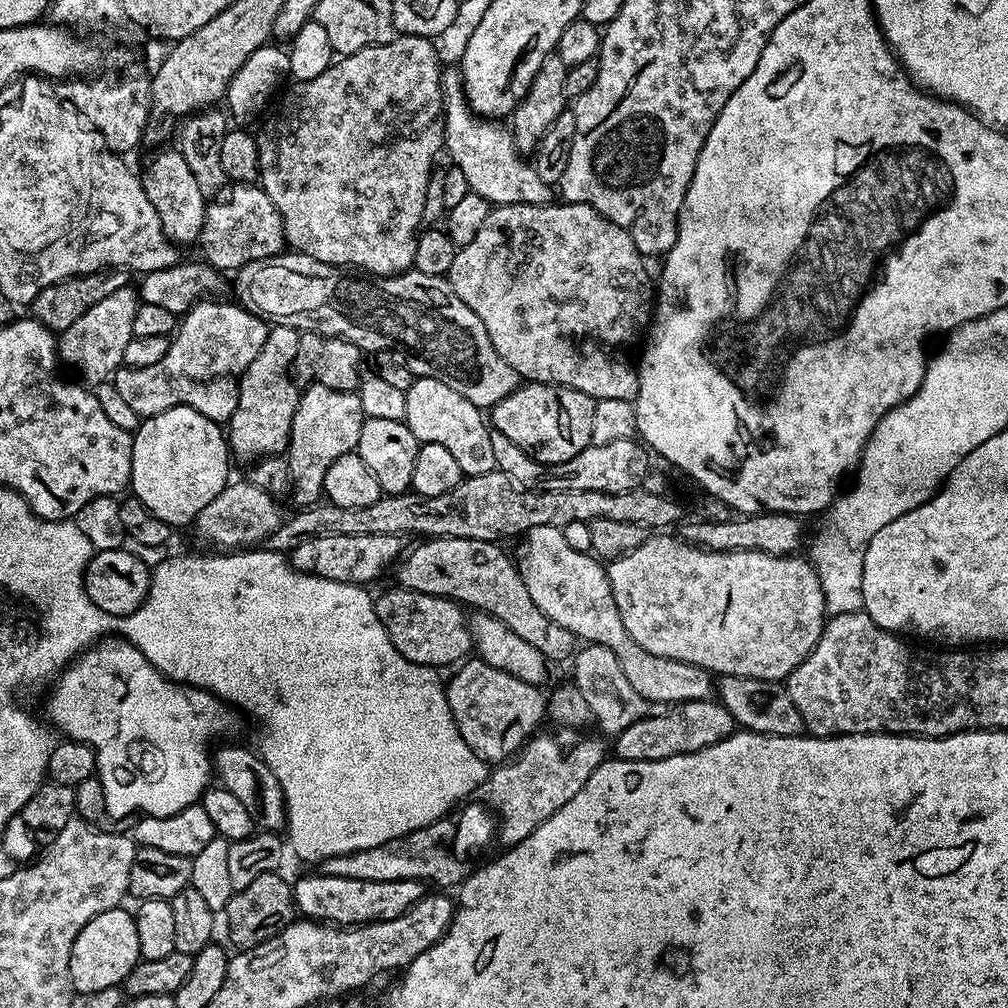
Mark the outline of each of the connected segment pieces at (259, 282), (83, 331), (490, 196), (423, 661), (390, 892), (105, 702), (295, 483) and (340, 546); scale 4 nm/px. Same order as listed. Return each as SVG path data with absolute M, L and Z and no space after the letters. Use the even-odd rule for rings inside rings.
M285 250L279 256L271 256L258 262L250 262L235 273L236 296L240 307L247 312L255 312L267 318L273 325L285 324L297 332L316 332L322 337L341 336L343 340L354 342L365 353L375 354L387 348L396 348L409 359L408 365L415 376L438 378L453 390L458 390L462 398L470 398L474 406L490 410L502 398L506 398L516 388L521 387L522 378L494 350L482 318L454 294L447 278L422 274L415 270L401 272L398 276L373 276L356 270L318 262L295 250Z
M135 287L114 290L107 298L102 298L95 306L90 306L78 322L71 324L58 336L58 356L77 372L85 385L95 386L111 381L117 368L124 364L126 342L134 336L134 314L140 309L142 301Z
M457 98L456 101L449 103L446 108L446 119L444 122L444 148L446 152L449 152L452 155L451 163L458 170L462 170L462 175L466 178L466 182L468 183L468 191L478 193L482 198L486 198L489 202L489 205L499 206L501 204L551 204L554 200L554 188L553 185L547 184L546 182L542 182L542 178L538 178L538 174L536 173L535 167L531 163L526 164L517 151L516 144L512 141L512 133L509 131L507 127L504 128L500 122L489 122L487 119L481 118L475 112L471 111L465 103L463 99Z
M393 586L375 597L374 606L395 649L415 664L442 668L444 664L461 661L473 647L467 615L464 616L463 607L449 597L432 596Z
M323 874L304 876L294 884L296 907L301 917L341 926L398 918L406 910L410 910L410 906L417 904L425 892L425 885L418 880L362 882L358 878L338 878Z
M104 638L85 648L75 660L71 661L55 677L52 686L52 693L48 696L49 718L47 717L47 719L50 721L51 727L61 737L74 740L78 744L85 744L96 755L94 775L102 786L104 811L109 817L113 816L114 819L120 820L123 816L130 815L131 812L136 812L135 814L143 813L146 816L173 816L178 814L178 810L186 810L186 806L197 803L200 797L204 795L205 790L209 788L211 780L208 779L213 779L214 776L214 756L210 748L208 752L208 740L222 735L223 732L230 731L232 728L232 715L234 715L233 709L225 704L224 701L218 699L213 692L208 692L205 688L196 688L192 684L179 684L177 680L171 680L170 677L163 676L145 658L142 650L138 650L135 644L129 644L123 638Z
M313 382L301 391L286 449L288 470L292 475L290 496L297 500L297 505L315 504L321 499L326 470L330 470L332 463L342 458L342 454L356 451L358 434L365 419L362 402L356 392L332 390L319 382Z
M326 534L306 538L297 544L290 553L290 563L296 571L310 576L368 586L371 580L378 579L388 567L391 569L401 559L400 543L401 537L390 534Z

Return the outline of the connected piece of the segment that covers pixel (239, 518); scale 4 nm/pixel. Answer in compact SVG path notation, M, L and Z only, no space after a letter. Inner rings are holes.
M230 482L222 490L222 494L218 494L218 498L214 498L214 502L210 502L210 506L202 510L202 514L198 514L194 529L202 539L217 544L220 547L217 549L220 550L240 550L245 546L256 546L282 523L280 508L276 504L279 504L277 497L258 486L247 482Z

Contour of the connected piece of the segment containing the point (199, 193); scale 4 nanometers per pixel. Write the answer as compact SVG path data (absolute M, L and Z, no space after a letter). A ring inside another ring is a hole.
M178 150L158 153L149 162L148 173L143 173L142 183L146 198L150 198L150 206L154 206L154 211L158 213L158 222L162 222L162 230L169 240L177 246L195 245L204 225L206 194L198 186L190 166L186 166L186 158L182 158Z

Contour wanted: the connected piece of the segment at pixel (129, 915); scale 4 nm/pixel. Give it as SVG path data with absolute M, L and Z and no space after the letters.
M124 906L111 908L90 918L90 922L86 922L86 926L82 926L82 934L78 934L78 938L74 938L74 946L70 950L70 978L73 993L80 995L81 992L81 997L86 998L98 990L106 990L106 986L123 985L130 970L134 970L134 966L140 963L142 957L138 950L136 917L129 909L128 912L126 909L127 907Z

